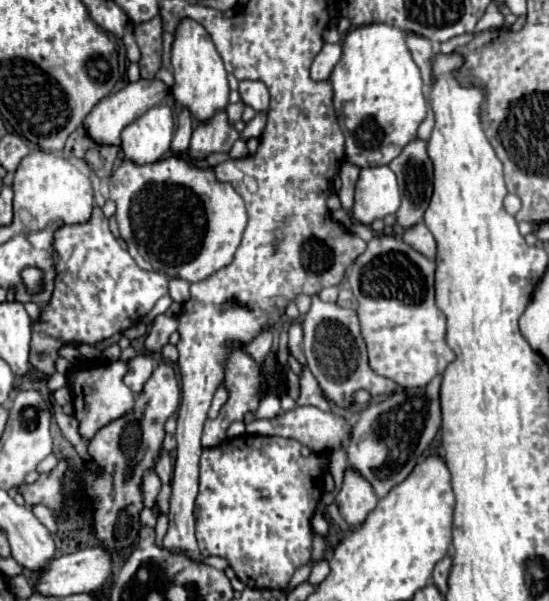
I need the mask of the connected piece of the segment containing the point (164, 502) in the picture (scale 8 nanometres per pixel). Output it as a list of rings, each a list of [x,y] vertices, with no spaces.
[[[170,483],[162,485],[162,489],[160,489],[158,497],[156,497],[156,503],[158,503],[160,511],[168,513],[170,508]]]

